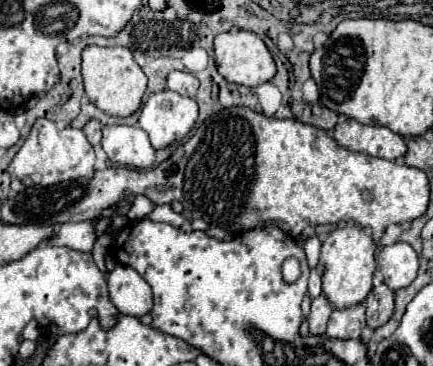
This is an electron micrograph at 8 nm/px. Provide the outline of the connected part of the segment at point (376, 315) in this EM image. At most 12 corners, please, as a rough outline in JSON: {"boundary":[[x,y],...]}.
{"boundary":[[385,283],[365,299],[367,325],[385,325],[393,315],[393,291]]}

